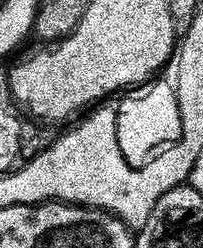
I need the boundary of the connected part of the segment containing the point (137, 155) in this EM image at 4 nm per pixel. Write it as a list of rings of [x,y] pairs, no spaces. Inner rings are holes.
[[[157,80],[148,82],[143,92],[125,98],[116,108],[116,141],[125,163],[132,168],[145,167],[157,150],[181,138],[182,119],[176,88],[170,82]]]

